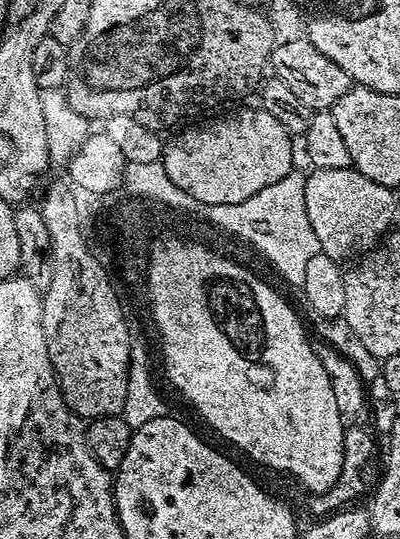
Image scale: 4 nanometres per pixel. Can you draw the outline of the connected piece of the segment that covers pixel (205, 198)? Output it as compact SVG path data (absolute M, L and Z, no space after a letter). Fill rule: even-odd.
M261 107L255 109L239 109L236 113L231 113L228 117L219 117L216 121L207 121L204 125L195 125L192 129L187 129L175 142L168 144L163 150L161 158L162 172L169 179L173 179L173 183L177 187L181 187L181 191L185 191L200 206L209 205L228 205L229 203L241 203L245 199L249 199L249 195L257 195L257 191L261 191L265 187L269 187L273 183L277 183L277 179L284 177L286 173L292 172L291 165L291 141L292 134L285 131L285 127L281 127L281 123L277 123L277 119L273 119L273 115L269 115Z

